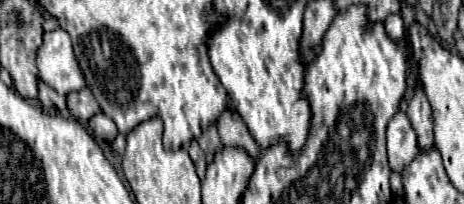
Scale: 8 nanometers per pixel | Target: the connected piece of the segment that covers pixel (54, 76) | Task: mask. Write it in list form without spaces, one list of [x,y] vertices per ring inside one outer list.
[[[64,29],[44,33],[42,49],[38,49],[36,65],[40,79],[62,95],[86,87],[86,77],[72,49],[72,39]]]

